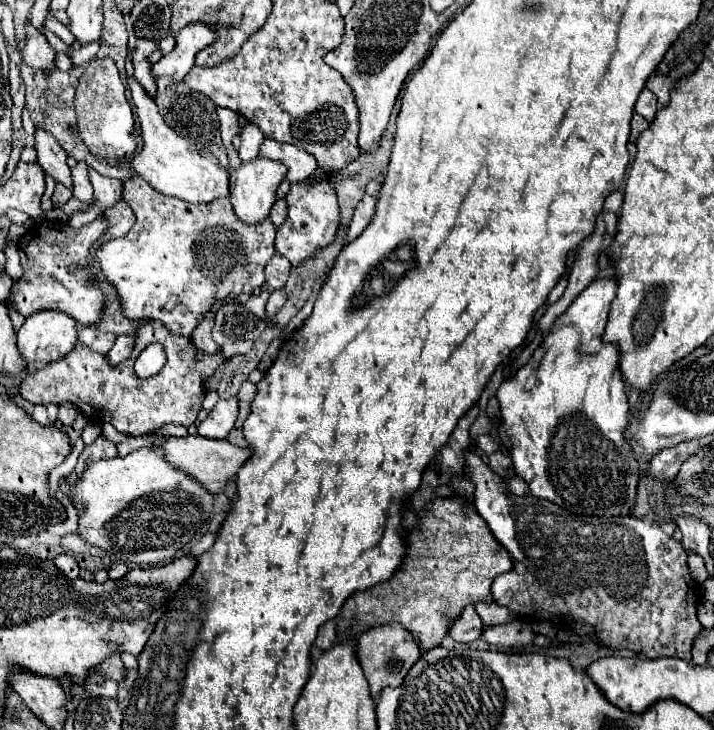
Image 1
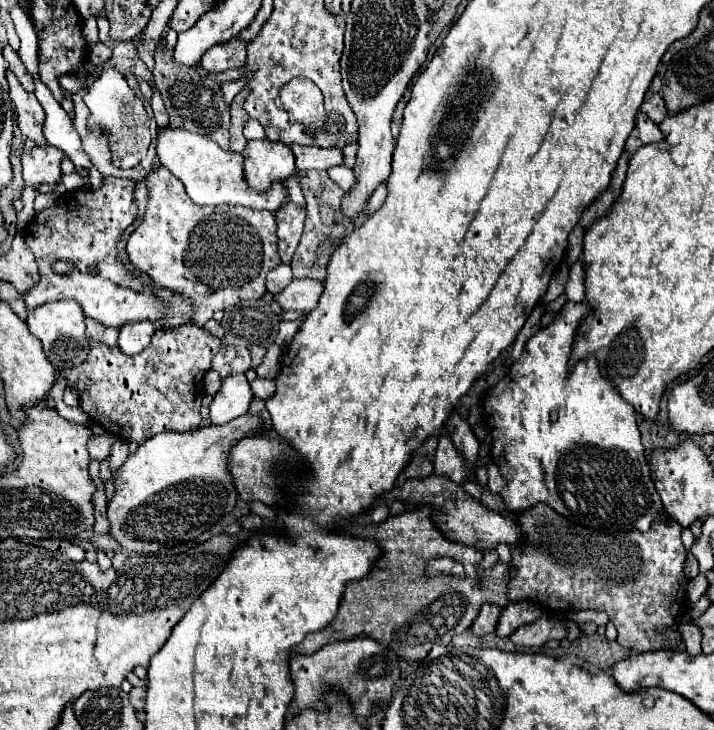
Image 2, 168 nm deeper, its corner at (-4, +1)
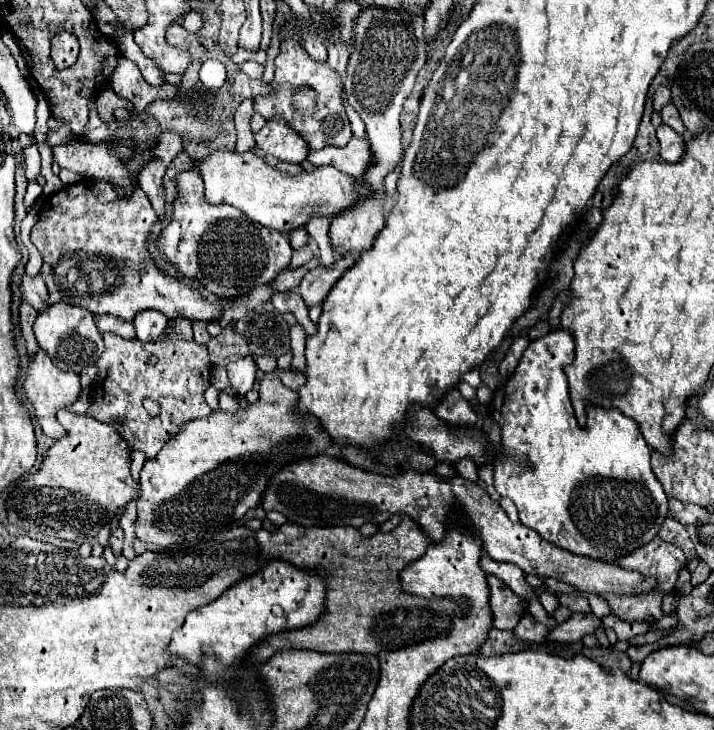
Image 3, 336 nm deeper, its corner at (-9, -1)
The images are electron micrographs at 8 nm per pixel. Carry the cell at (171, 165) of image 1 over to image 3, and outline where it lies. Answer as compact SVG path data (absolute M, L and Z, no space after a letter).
M214 151L208 157L194 161L192 167L200 173L204 181L204 193L208 203L228 203L240 209L252 221L278 231L292 231L306 225L312 211L328 217L336 215L338 211L348 209L356 201L356 193L360 193L362 189L362 185L354 177L340 173L332 165L316 167L300 175L290 175L270 167L262 157L252 151Z

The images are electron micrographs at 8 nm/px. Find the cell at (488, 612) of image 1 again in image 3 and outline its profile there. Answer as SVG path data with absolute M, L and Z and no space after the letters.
M524 611L524 615L520 617L518 625L514 627L514 635L518 635L524 641L532 641L532 643L544 643L544 637L548 635L550 627L538 623L530 611Z

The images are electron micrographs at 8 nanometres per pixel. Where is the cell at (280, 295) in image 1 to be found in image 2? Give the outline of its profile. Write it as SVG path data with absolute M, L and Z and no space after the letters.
M293 279L281 293L275 295L275 301L285 309L293 309L293 311L301 311L301 313L309 313L313 311L313 307L317 305L317 299L323 291L323 281L317 279Z

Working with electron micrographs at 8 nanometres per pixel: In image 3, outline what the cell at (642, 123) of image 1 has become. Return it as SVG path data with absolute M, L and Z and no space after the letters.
M660 125L656 129L656 135L658 135L658 141L660 141L660 157L668 163L676 163L680 161L678 157L682 157L682 147L684 147L684 139L682 135L674 133L668 125Z

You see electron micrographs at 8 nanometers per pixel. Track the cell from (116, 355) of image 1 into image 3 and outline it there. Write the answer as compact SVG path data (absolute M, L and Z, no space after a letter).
M142 311L138 317L134 317L134 327L136 327L136 339L142 343L156 341L168 325L168 319L162 317L158 311Z

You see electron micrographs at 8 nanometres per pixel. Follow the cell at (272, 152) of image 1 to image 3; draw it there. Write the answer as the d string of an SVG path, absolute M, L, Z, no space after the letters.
M352 137L346 147L324 147L320 151L310 151L306 159L312 167L322 167L322 165L334 165L342 173L348 173L352 177L362 177L366 167L372 161L370 155L370 143L368 139L358 139Z

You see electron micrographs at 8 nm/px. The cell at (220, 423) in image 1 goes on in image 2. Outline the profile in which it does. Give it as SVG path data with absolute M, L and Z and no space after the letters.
M235 373L225 377L221 381L217 395L213 397L213 403L209 405L211 423L223 425L235 417L245 415L251 399L253 399L253 391L249 387L245 373Z

